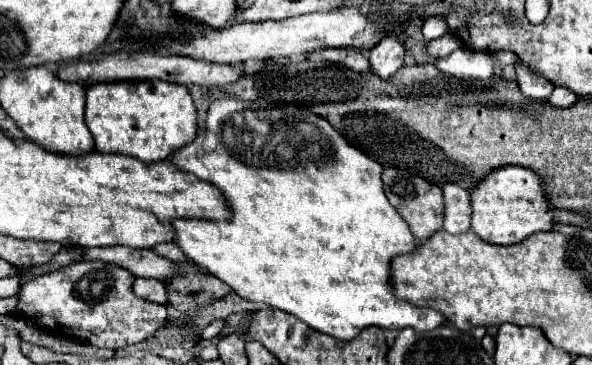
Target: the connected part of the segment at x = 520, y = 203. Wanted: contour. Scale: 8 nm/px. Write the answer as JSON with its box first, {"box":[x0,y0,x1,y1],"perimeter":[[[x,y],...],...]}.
{"box":[471,166,555,244],"perimeter":[[[505,166],[489,174],[477,188],[471,190],[471,230],[489,244],[517,244],[533,232],[551,230],[555,226],[553,208],[545,194],[545,182],[541,174],[531,168]]]}

